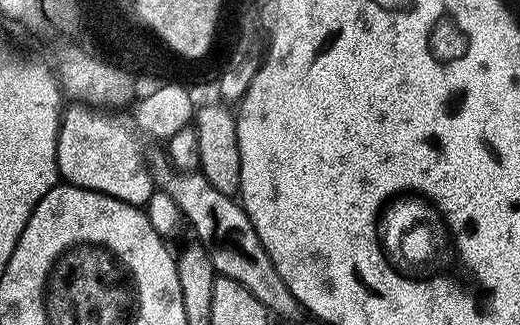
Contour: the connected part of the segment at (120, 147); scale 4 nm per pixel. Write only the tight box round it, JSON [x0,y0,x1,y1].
[58,104,156,208]

